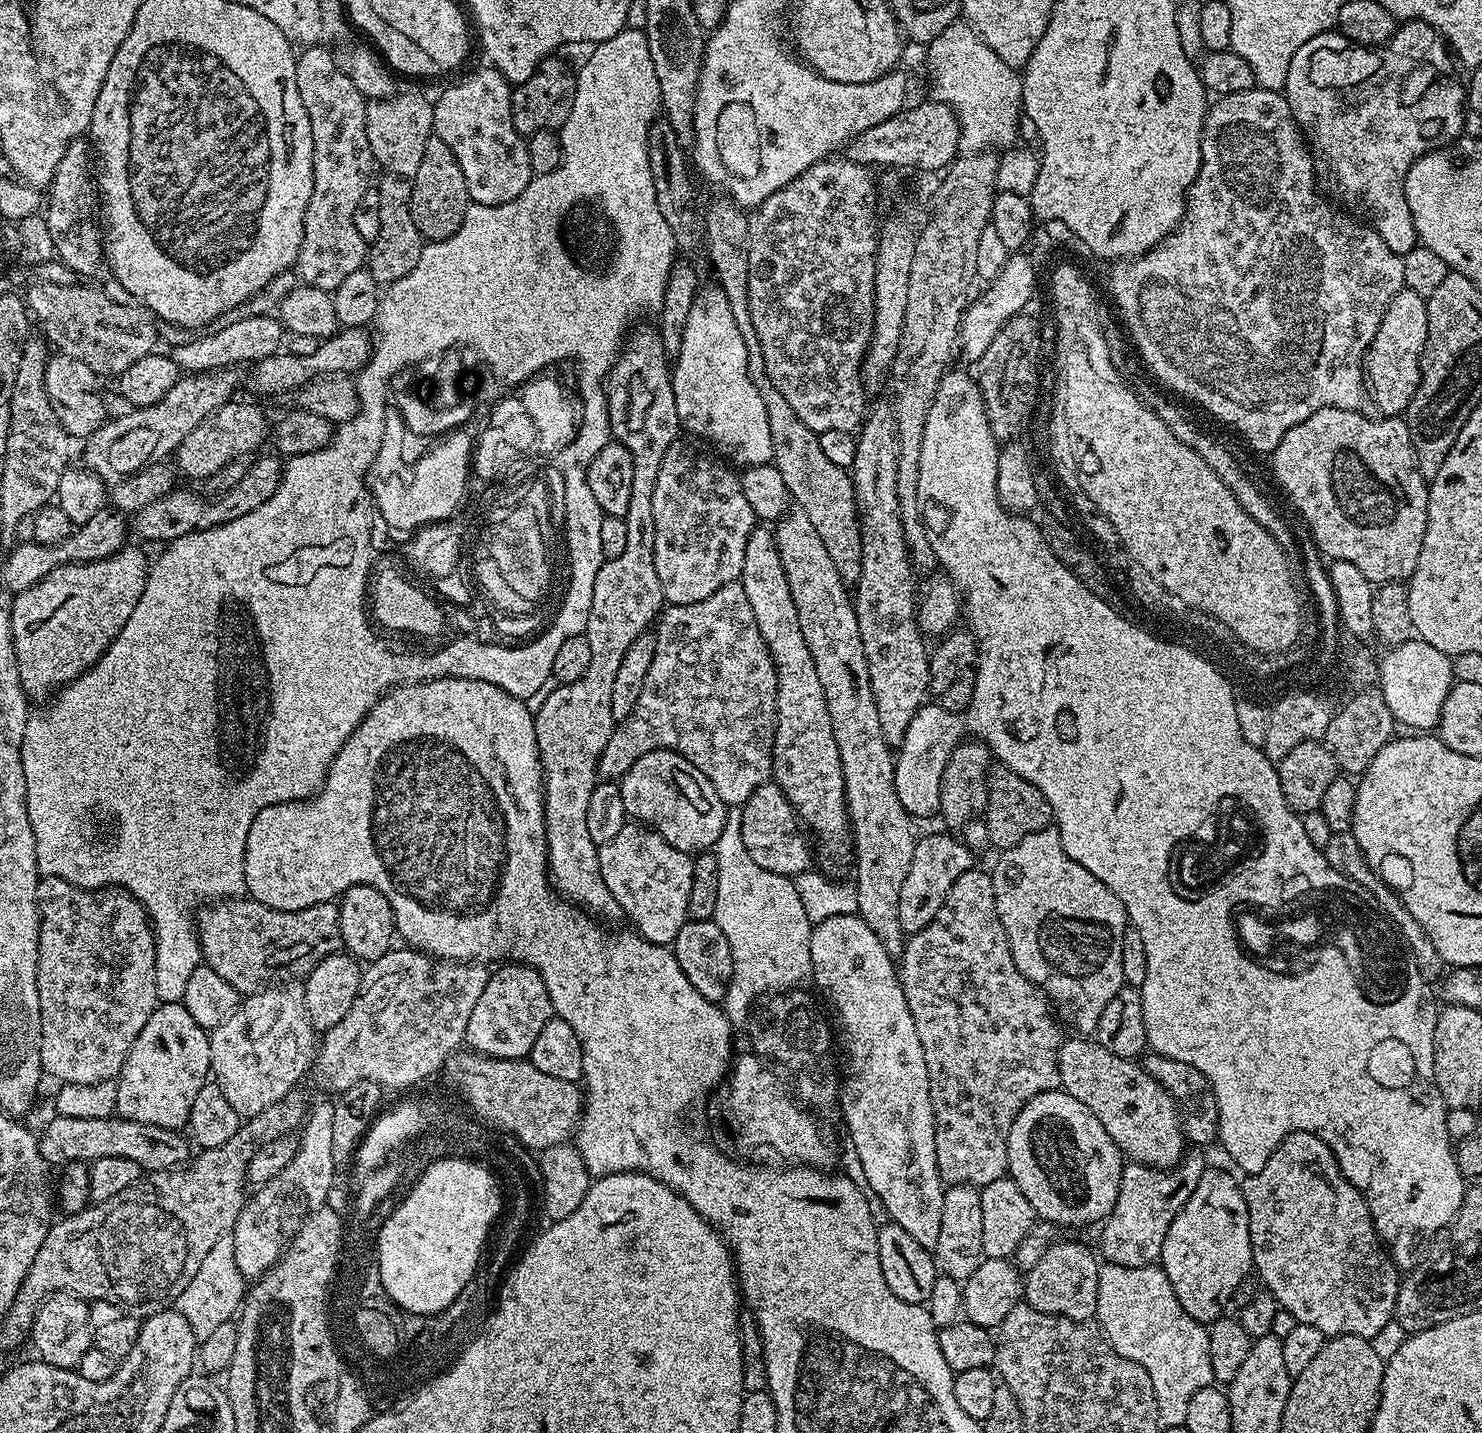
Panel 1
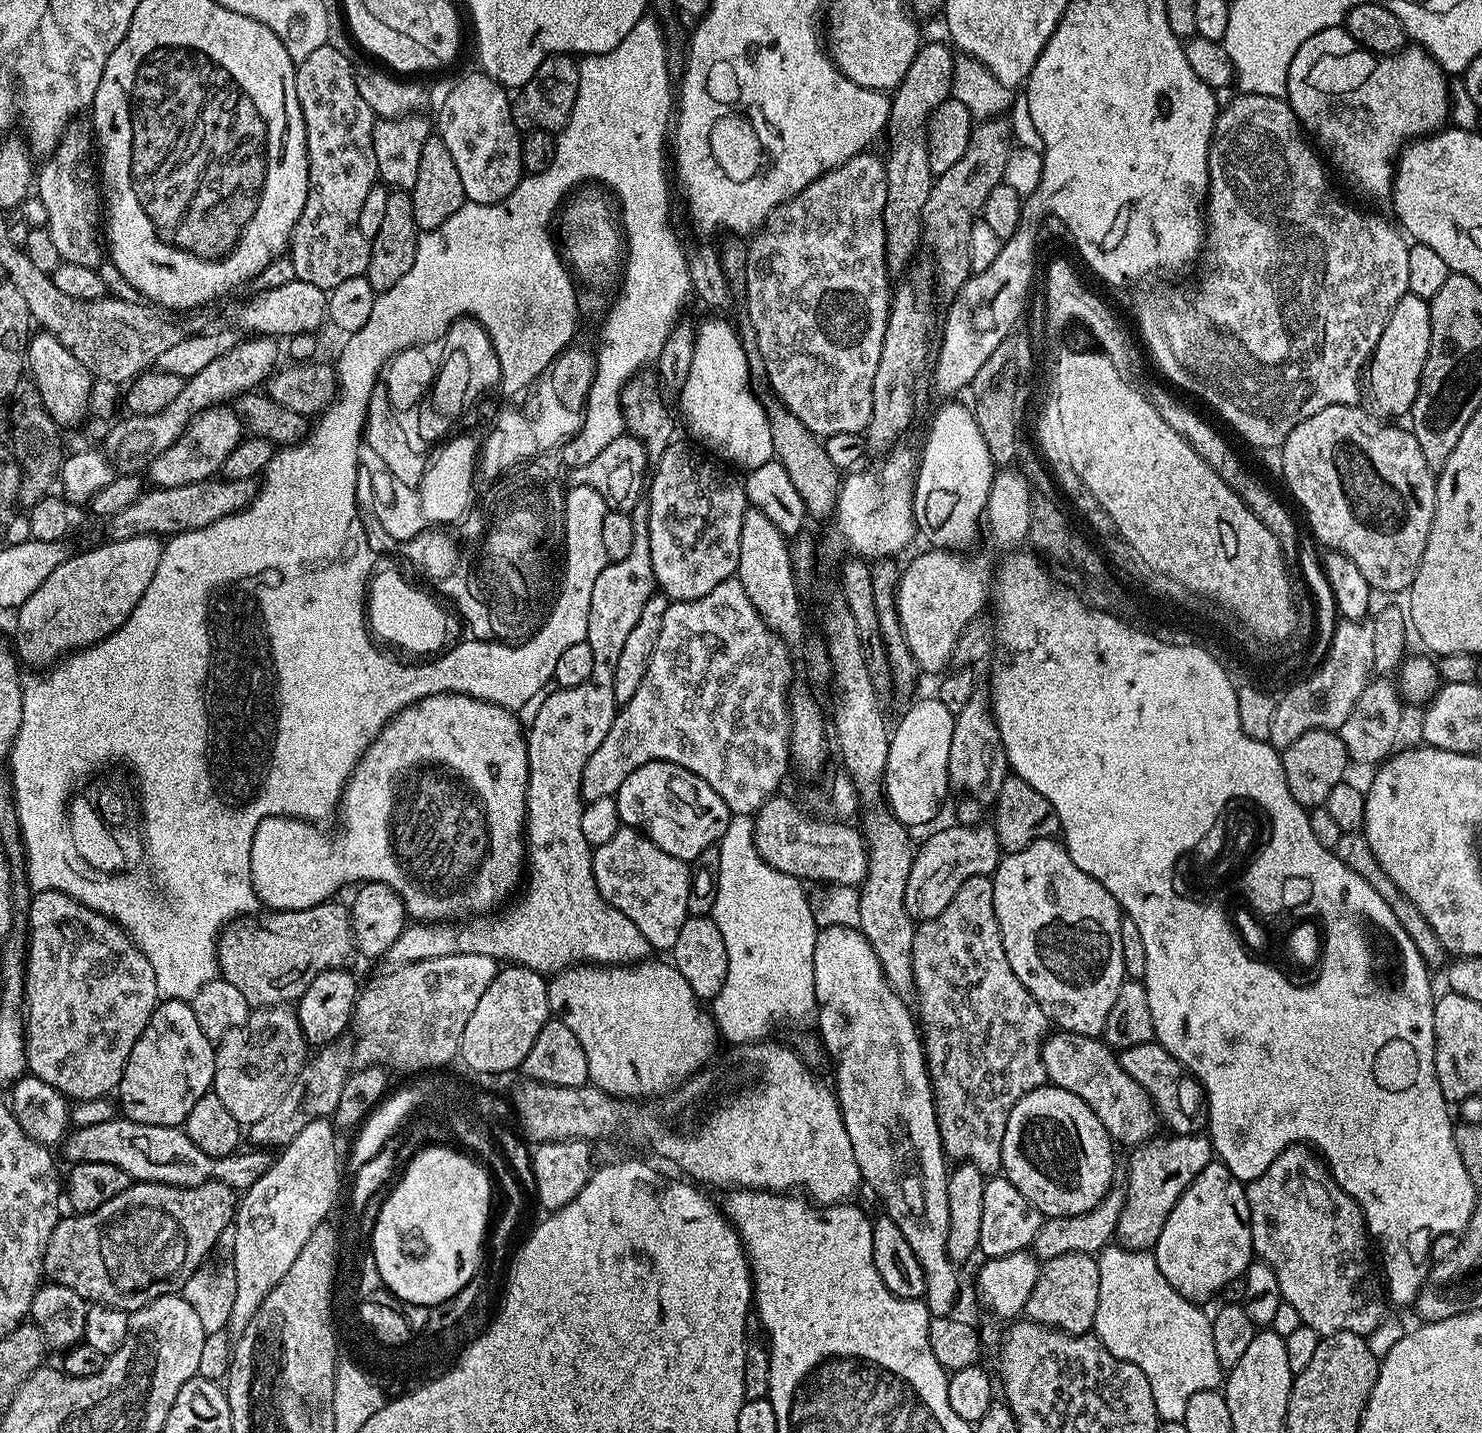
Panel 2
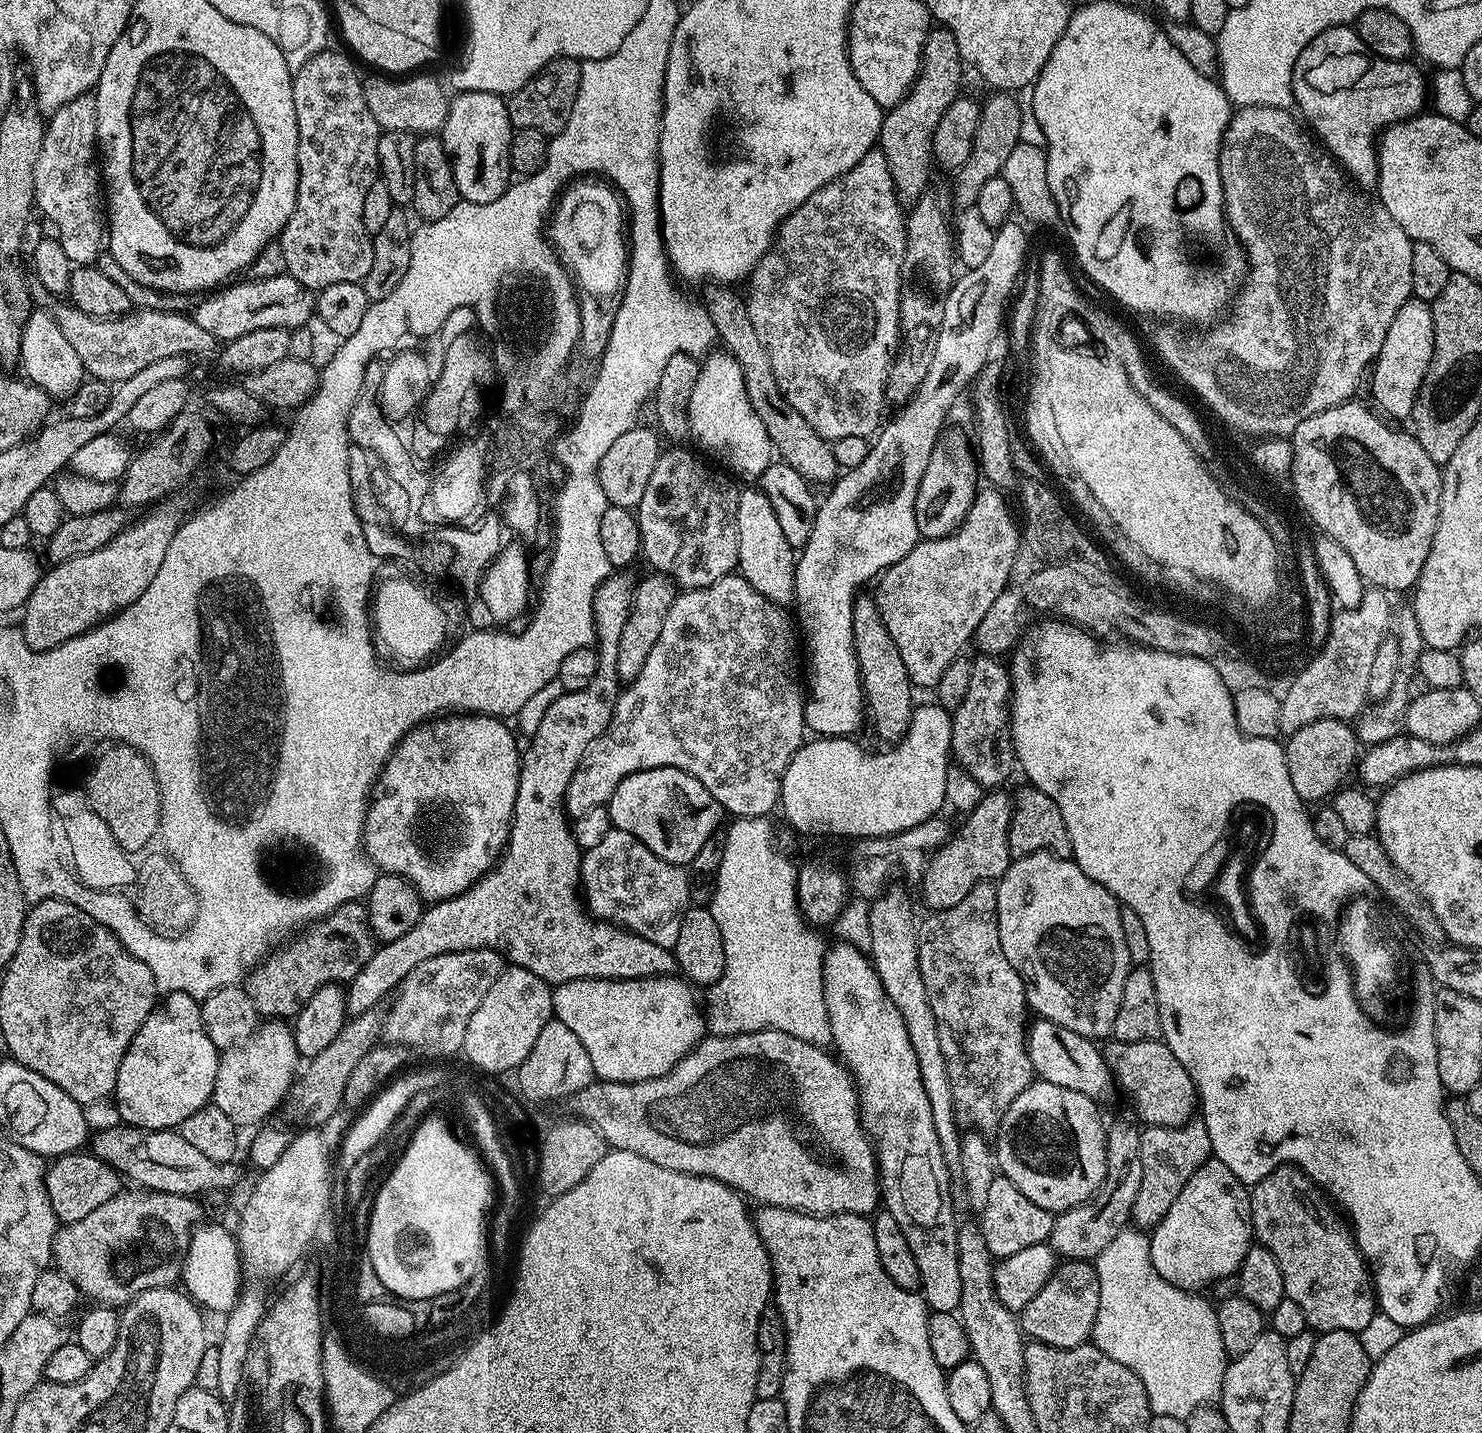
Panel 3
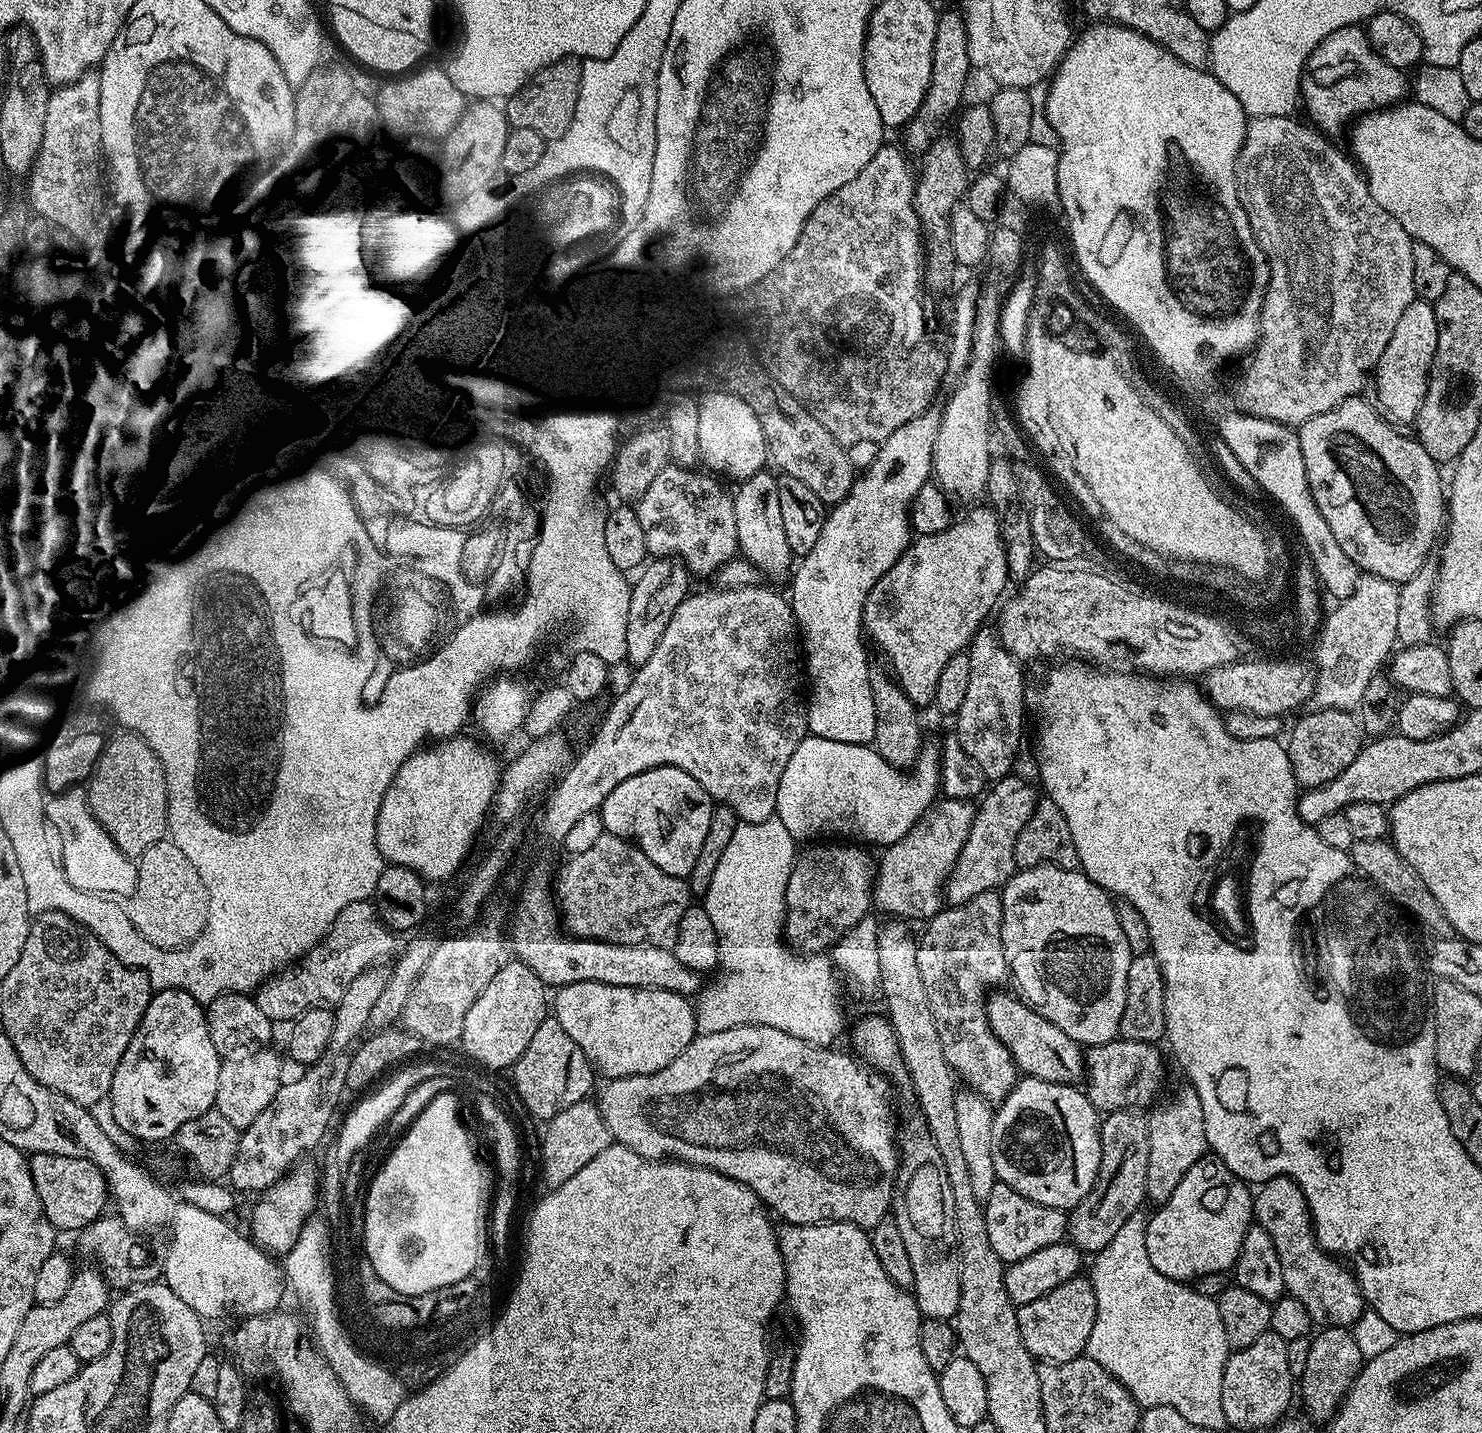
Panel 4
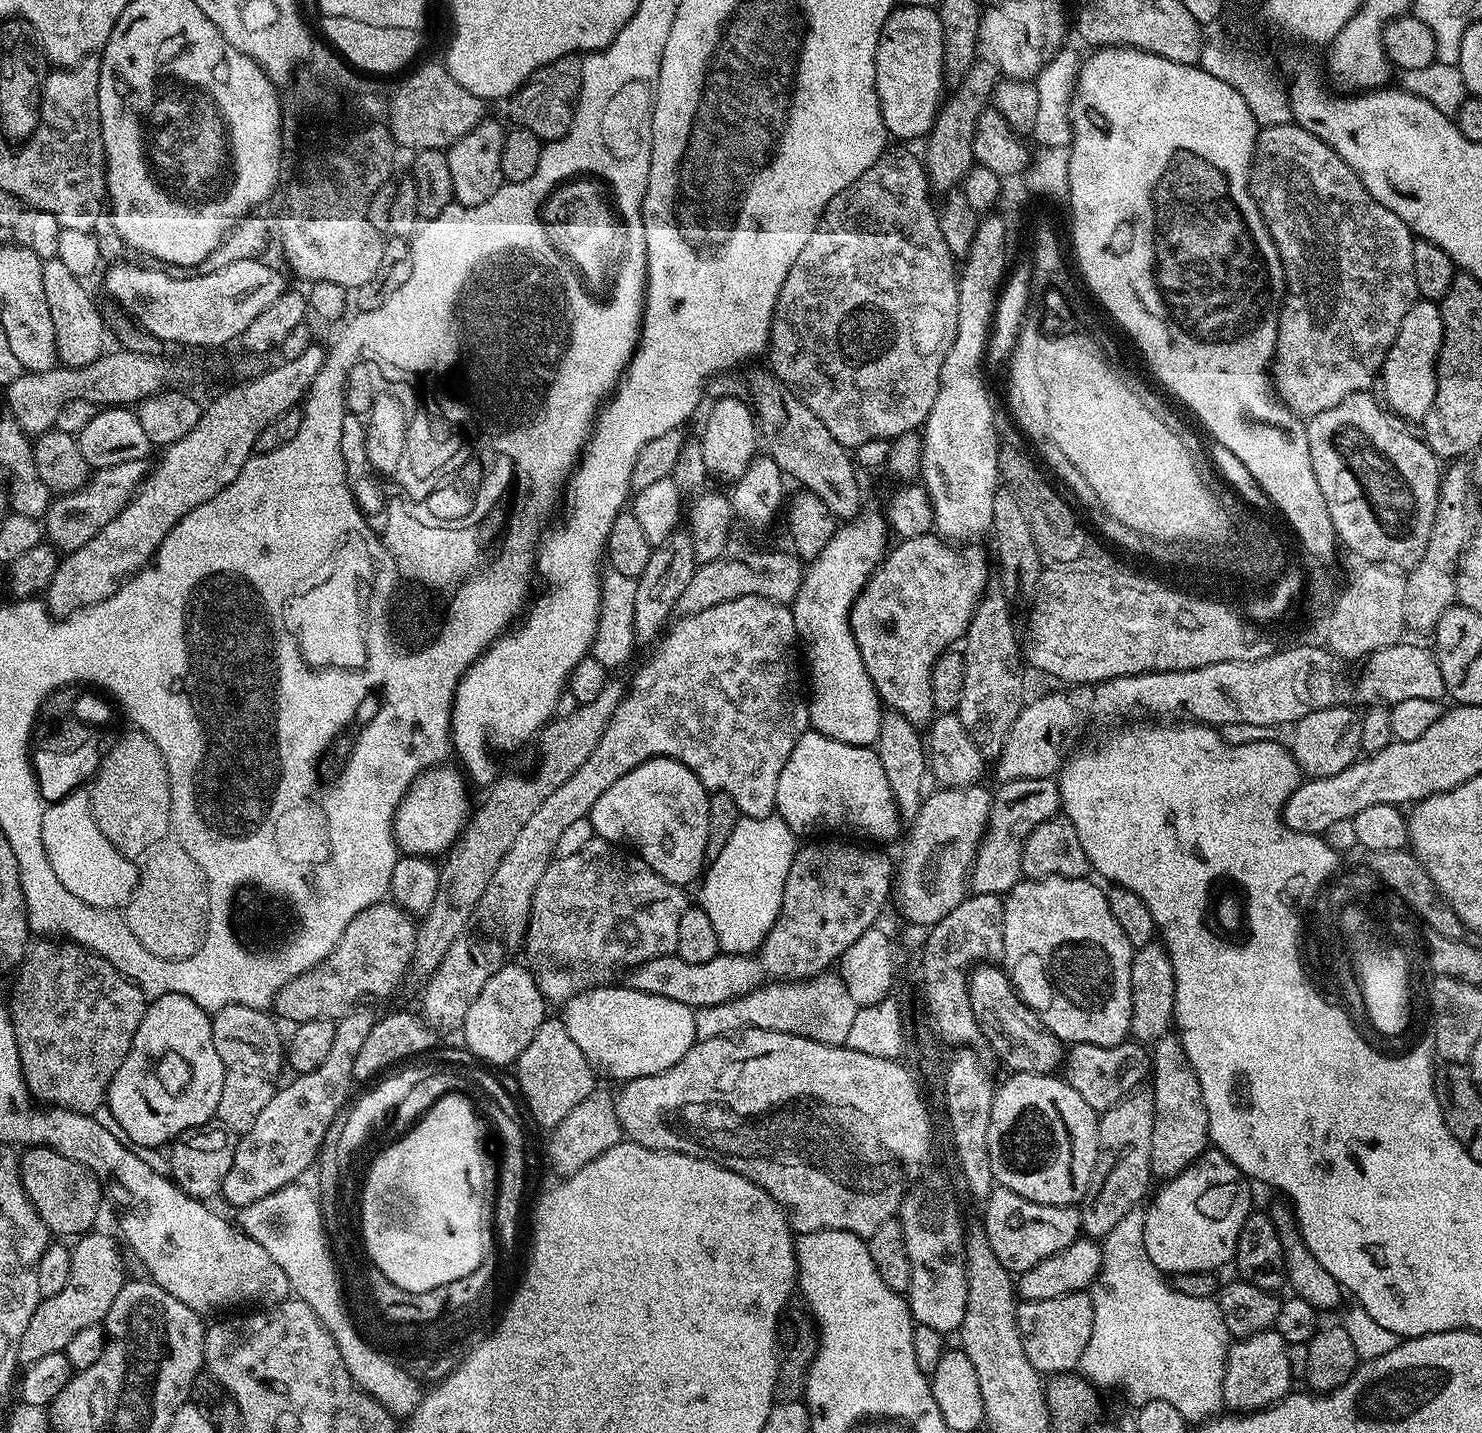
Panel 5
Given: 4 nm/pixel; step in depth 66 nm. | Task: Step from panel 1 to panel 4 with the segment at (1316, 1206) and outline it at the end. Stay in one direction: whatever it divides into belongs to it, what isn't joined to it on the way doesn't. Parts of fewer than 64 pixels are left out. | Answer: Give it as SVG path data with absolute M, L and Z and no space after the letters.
M1289 1176L1270 1178L1265 1184L1259 1185L1255 1189L1252 1215L1255 1223L1260 1224L1262 1230L1266 1230L1266 1234L1270 1234L1274 1247L1278 1250L1278 1262L1282 1262L1285 1293L1298 1298L1298 1302L1302 1302L1302 1306L1306 1306L1313 1325L1351 1329L1352 1324L1358 1322L1358 1318L1366 1310L1364 1295L1351 1271L1337 1257L1325 1252L1316 1241L1312 1213L1308 1211L1308 1203L1300 1185L1294 1183Z

